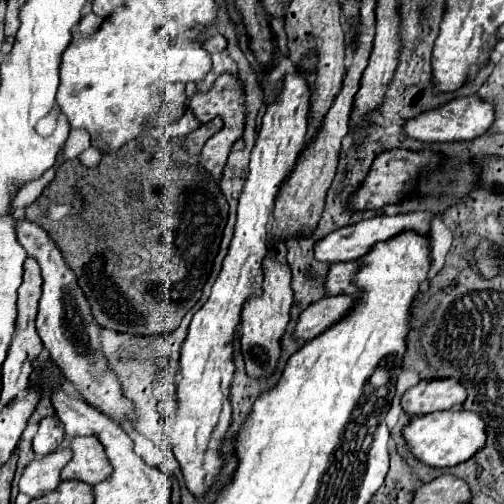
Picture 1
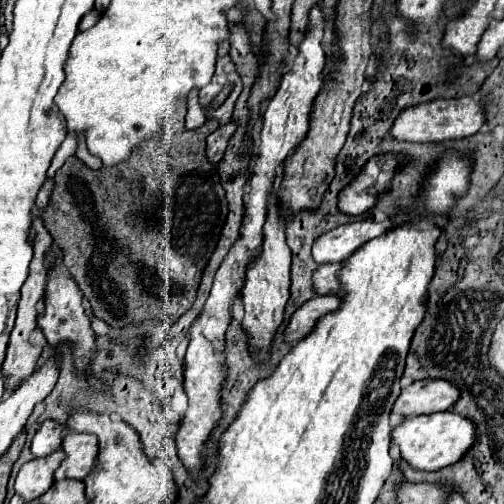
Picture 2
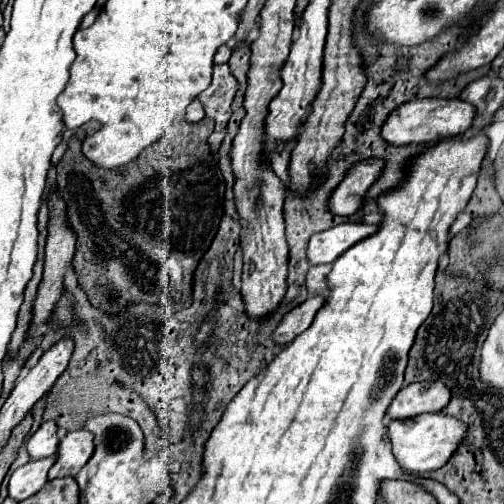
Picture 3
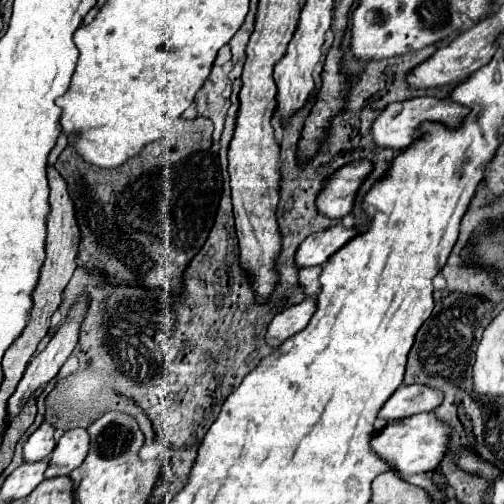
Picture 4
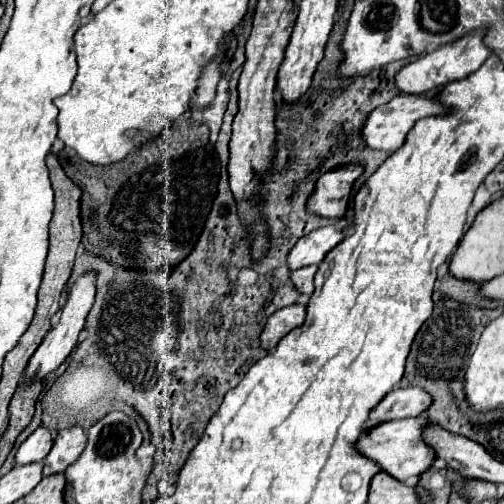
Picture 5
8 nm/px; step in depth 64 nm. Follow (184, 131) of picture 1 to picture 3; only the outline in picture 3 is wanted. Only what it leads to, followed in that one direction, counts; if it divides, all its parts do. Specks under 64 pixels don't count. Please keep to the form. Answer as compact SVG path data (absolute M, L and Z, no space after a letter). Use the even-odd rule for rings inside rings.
M195 98L194 102L191 102L186 109L185 118L189 122L200 122L205 117L204 109L200 101Z

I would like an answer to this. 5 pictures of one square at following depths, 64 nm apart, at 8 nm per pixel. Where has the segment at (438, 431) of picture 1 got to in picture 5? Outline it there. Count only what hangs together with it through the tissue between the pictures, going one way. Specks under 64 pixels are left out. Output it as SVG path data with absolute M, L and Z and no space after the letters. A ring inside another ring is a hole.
M416 416L416 418L404 418L404 420L392 420L392 422L384 422L376 428L372 428L368 434L364 434L358 442L358 450L378 462L382 466L384 472L388 472L390 476L394 476L400 482L406 482L412 476L420 476L422 472L426 472L434 460L436 460L436 452L434 448L428 444L428 440L424 438L424 430L428 424L428 416Z

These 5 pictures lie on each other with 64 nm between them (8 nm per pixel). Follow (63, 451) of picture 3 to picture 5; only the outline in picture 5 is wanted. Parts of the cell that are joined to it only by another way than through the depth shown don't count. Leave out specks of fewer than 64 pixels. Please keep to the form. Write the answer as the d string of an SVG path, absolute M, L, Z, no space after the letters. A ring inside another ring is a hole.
M80 426L60 430L50 454L44 460L44 476L66 472L66 468L80 458L86 448L86 442L86 432Z

